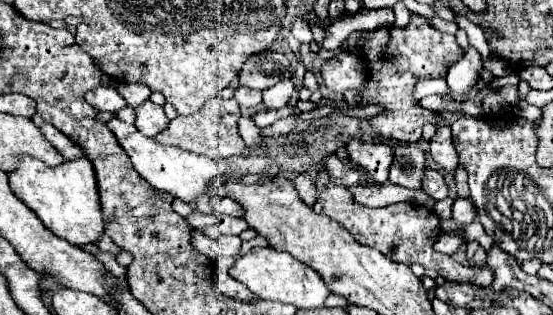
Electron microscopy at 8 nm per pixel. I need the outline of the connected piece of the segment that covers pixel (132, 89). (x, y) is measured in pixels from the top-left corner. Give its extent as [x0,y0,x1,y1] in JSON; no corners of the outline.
[116,84,150,108]

